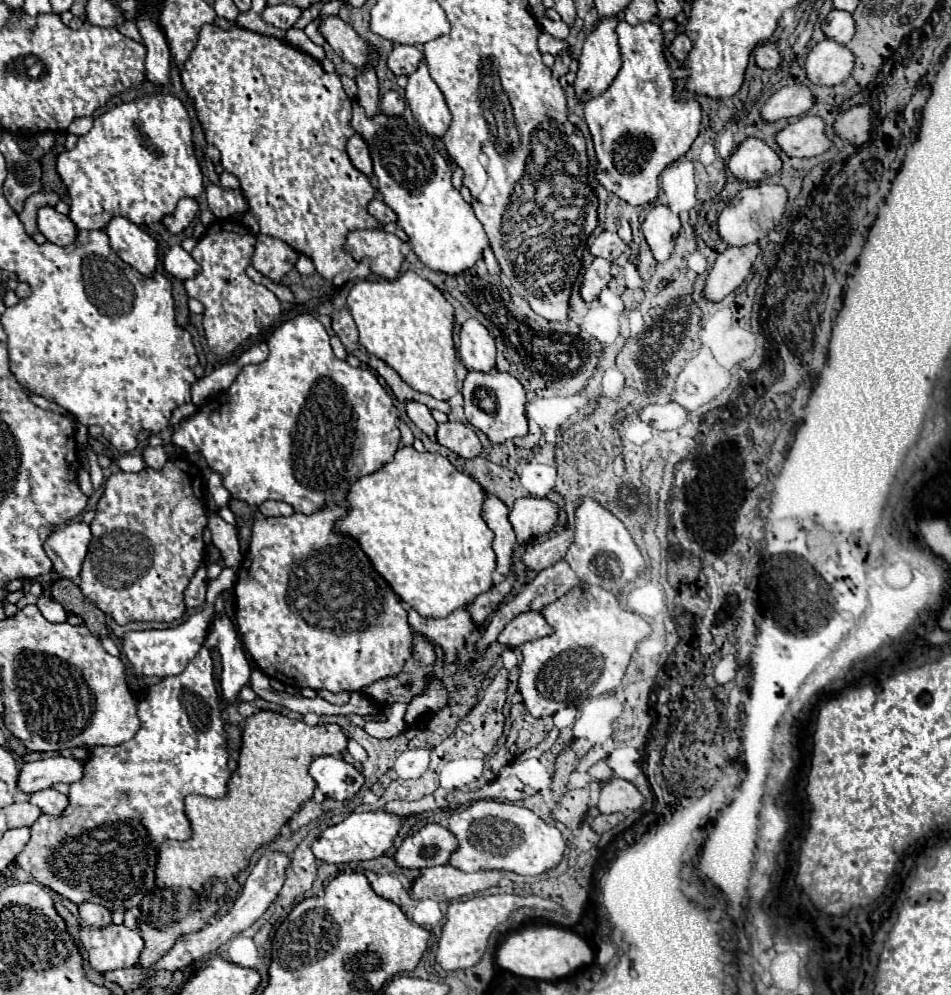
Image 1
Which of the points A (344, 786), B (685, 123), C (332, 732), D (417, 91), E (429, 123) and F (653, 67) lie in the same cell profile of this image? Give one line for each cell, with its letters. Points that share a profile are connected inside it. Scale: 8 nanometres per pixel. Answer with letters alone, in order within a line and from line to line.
A
B F
C
D E

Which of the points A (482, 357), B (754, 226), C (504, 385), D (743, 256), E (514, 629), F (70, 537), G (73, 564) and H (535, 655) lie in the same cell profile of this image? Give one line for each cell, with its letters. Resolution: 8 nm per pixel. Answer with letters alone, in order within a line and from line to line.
A
B
C
D
E
F G
H

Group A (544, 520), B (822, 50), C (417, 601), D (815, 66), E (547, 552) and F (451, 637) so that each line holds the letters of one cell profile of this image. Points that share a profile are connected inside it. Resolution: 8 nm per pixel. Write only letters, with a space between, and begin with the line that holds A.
A
B D
C
E
F

